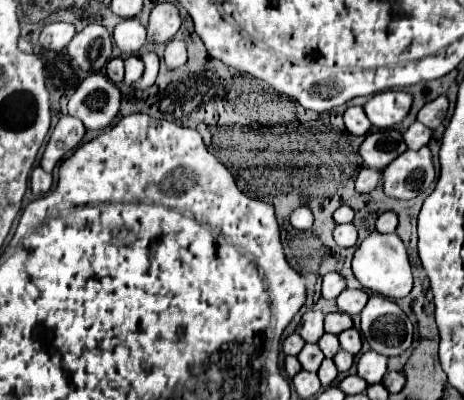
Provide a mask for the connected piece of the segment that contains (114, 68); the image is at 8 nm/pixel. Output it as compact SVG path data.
M121 57L111 59L111 61L105 65L105 71L107 71L107 77L109 77L113 83L121 83L121 81L123 81L123 59L121 59Z

